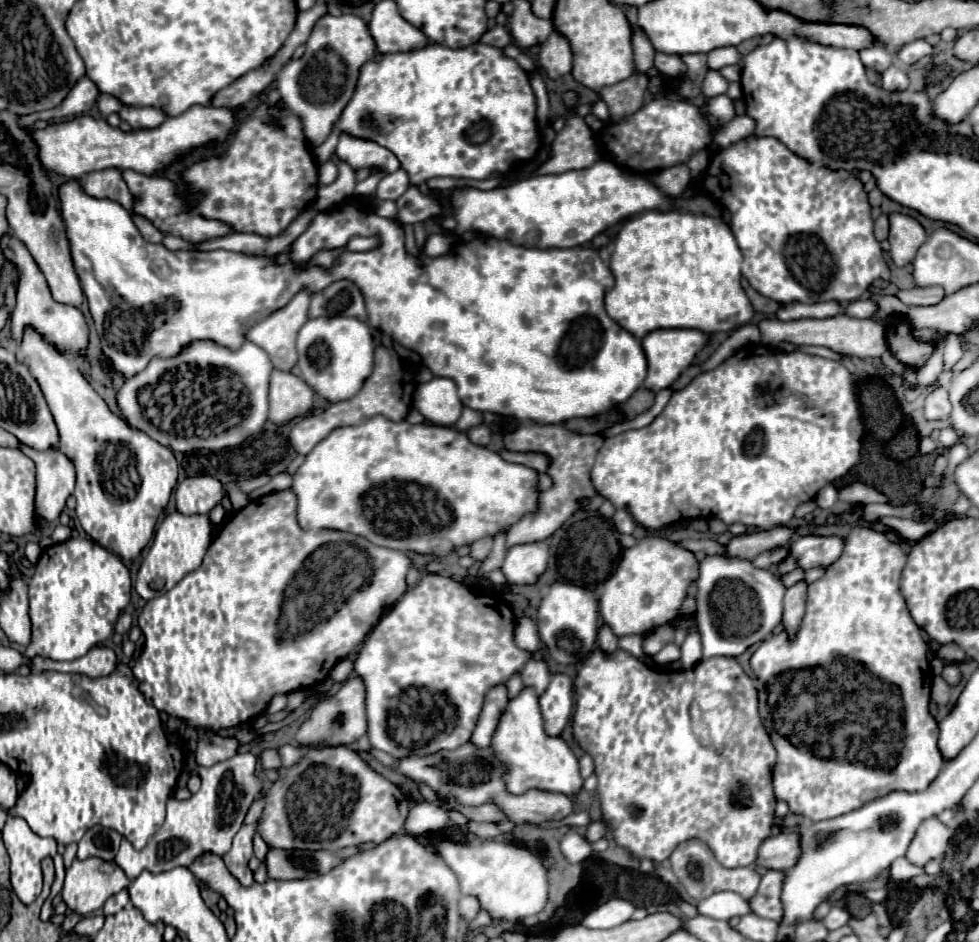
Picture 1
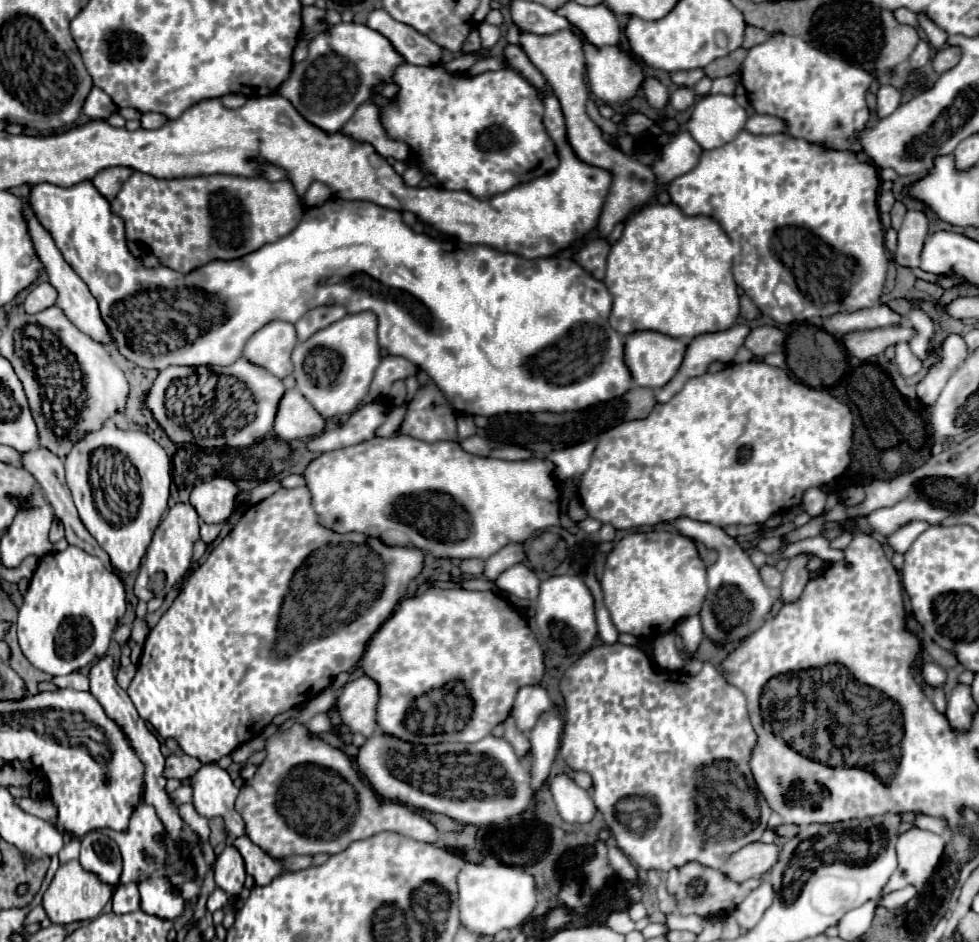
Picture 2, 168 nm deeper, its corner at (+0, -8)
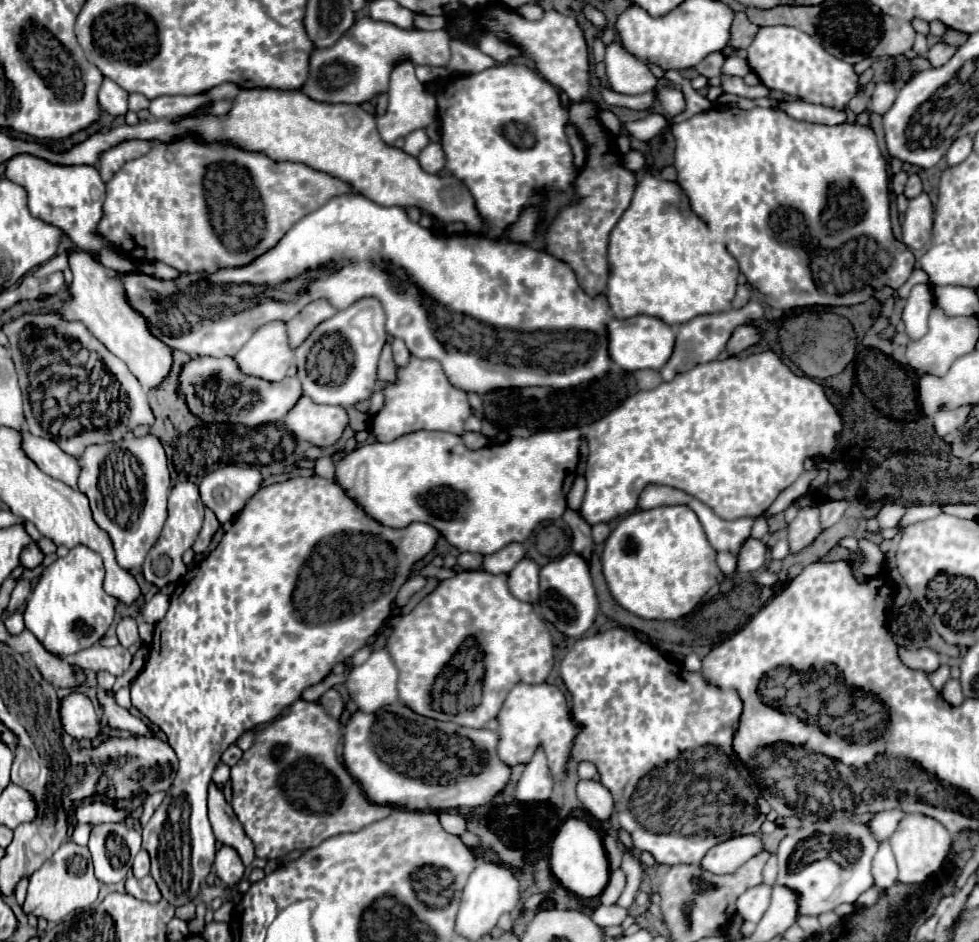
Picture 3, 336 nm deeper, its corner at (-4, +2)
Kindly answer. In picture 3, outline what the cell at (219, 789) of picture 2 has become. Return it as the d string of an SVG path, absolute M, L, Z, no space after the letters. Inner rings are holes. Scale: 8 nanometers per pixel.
M100 691L98 693L98 701L102 703L104 707L104 715L108 719L108 725L110 727L116 727L116 729L126 729L134 735L146 735L146 737L152 737L152 731L150 727L146 727L140 719L132 717L126 709L122 709L112 695L108 695L106 691Z

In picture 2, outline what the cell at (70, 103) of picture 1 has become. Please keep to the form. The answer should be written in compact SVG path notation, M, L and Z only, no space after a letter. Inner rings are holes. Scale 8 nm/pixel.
M92 87L90 95L88 95L86 101L84 101L82 113L88 115L90 119L108 119L114 111L116 111L114 101L112 101L102 89Z

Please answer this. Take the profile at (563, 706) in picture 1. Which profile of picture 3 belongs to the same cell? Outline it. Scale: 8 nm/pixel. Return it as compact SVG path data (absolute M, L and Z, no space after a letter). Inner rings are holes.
M538 751L522 773L522 779L516 787L516 799L518 801L548 801L552 787L554 787L554 781L546 765L546 755L544 751Z

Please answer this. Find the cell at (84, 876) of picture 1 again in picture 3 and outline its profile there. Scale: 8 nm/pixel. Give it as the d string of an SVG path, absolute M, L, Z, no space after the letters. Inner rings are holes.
M66 841L38 871L30 875L22 911L26 915L32 913L36 917L44 917L46 921L62 921L68 913L92 905L98 897L98 891L100 881L94 877L88 847L80 847L72 841Z

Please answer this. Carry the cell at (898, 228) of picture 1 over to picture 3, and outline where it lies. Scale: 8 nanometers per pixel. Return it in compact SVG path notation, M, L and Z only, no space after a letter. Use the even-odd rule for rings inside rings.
M926 193L910 199L906 217L902 223L902 241L912 249L924 249L932 239L932 223L934 223L934 207Z

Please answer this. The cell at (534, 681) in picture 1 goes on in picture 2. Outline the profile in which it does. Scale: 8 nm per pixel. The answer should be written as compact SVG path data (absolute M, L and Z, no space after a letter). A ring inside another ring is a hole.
M528 685L518 691L516 701L512 705L512 715L520 731L530 731L536 725L538 715L548 709L552 709L552 701L546 689L540 685Z

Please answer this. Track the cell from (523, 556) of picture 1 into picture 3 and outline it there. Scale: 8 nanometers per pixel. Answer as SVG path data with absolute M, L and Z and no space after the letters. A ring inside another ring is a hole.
M524 557L508 575L510 591L516 599L522 599L526 603L538 601L538 565Z

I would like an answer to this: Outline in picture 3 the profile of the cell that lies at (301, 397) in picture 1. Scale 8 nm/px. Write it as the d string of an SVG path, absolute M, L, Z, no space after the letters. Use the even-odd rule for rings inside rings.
M304 395L284 417L284 425L296 439L316 447L330 447L342 437L344 427L348 425L348 413L344 407L318 405Z

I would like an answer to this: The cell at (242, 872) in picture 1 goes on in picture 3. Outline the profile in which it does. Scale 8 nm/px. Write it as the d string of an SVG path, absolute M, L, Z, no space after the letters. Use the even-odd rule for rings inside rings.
M226 845L216 853L214 869L224 885L236 885L244 875L244 865L238 859L238 853Z

